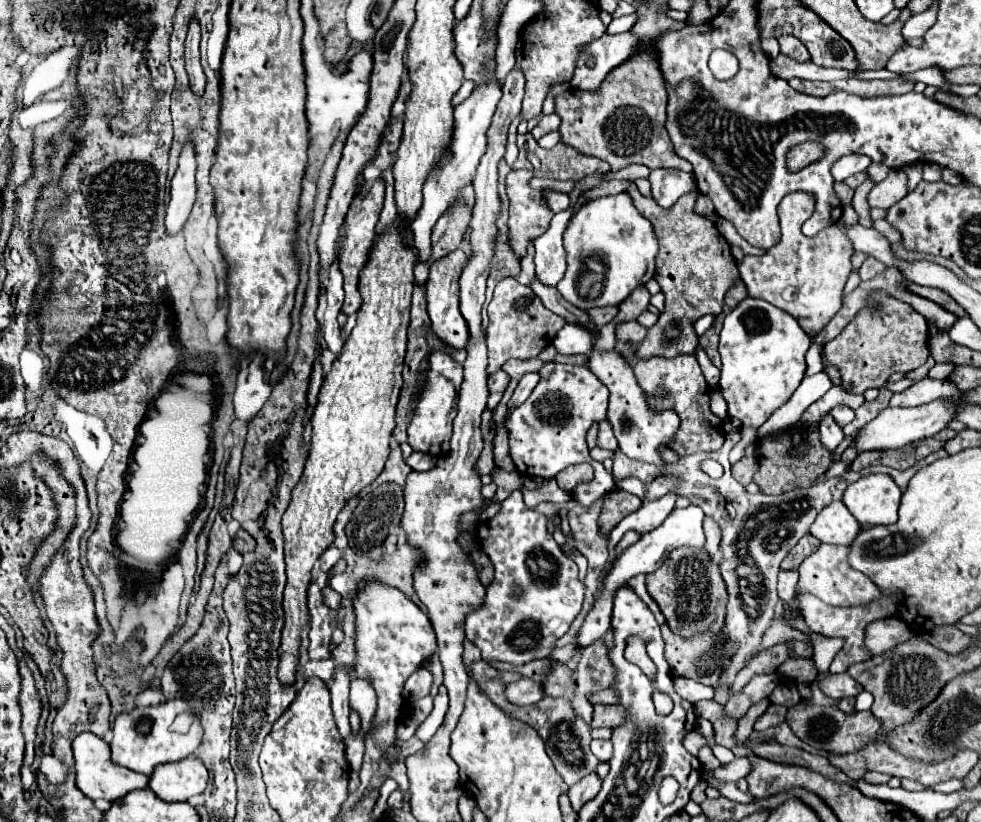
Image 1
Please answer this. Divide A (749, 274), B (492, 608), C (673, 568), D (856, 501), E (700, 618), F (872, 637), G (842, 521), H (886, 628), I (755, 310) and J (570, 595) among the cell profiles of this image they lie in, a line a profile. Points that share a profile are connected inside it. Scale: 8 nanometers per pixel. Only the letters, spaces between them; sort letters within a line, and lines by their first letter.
A
B J
C E
D
F H
G
I

